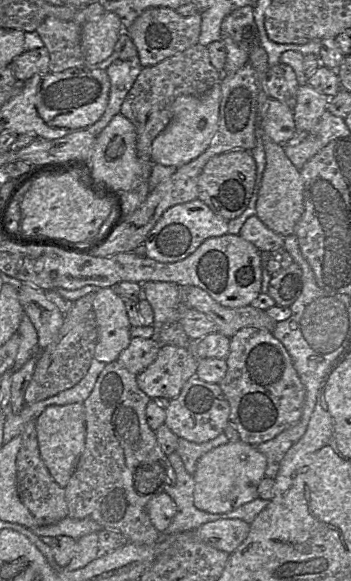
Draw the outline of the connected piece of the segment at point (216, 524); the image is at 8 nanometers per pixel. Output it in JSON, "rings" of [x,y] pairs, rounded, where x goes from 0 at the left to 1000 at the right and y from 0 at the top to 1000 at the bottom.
{"rings":[[[630,893],[578,902],[556,916],[581,935],[658,954],[698,929],[709,912],[712,902],[692,895]]]}

